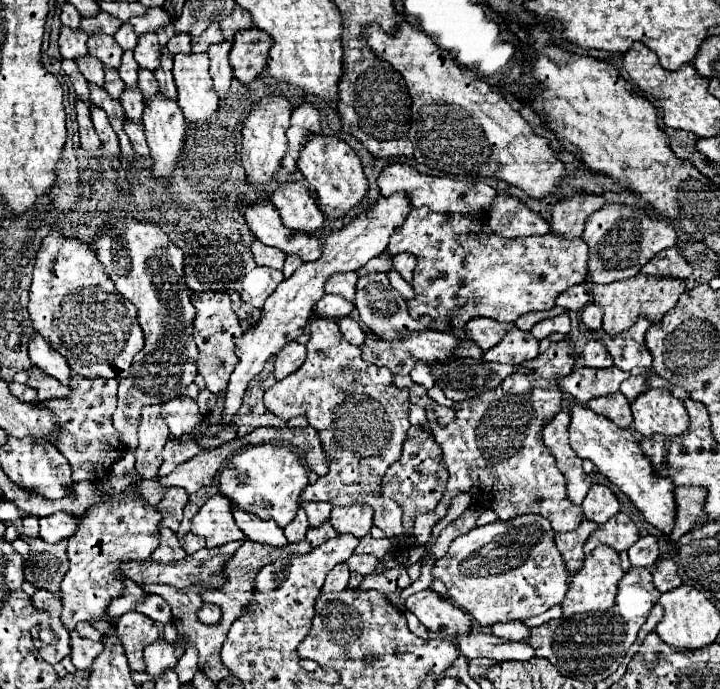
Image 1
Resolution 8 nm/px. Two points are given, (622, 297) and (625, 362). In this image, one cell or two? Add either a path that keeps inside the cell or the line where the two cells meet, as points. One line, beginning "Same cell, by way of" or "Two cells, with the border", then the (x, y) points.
Two cells, with the border (602, 328), (604, 332), (608, 333), (608, 336), (615, 336), (629, 330), (639, 320), (640, 316), (647, 316), (647, 319), (652, 324)

